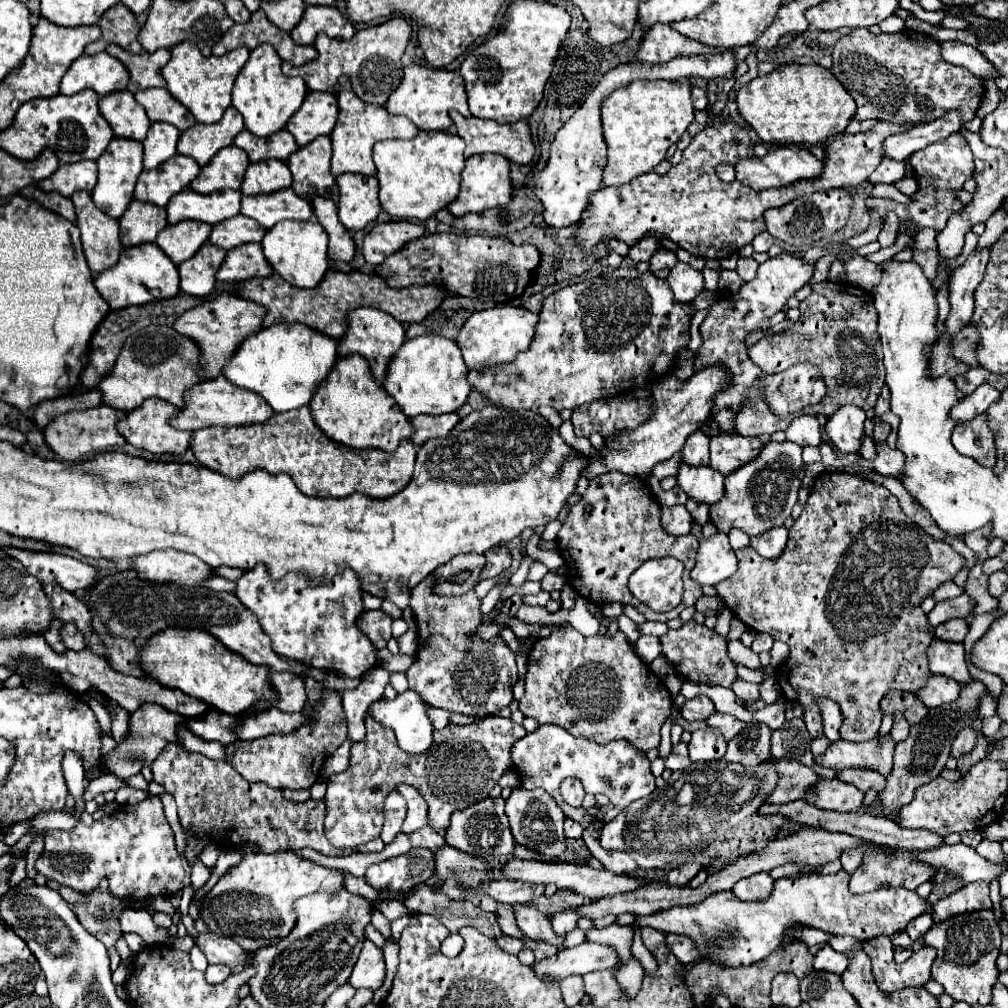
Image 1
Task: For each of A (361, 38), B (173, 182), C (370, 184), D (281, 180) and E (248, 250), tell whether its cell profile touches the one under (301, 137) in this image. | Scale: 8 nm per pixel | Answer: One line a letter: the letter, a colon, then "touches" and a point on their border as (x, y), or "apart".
A: touches (322, 91)
B: apart
C: apart
D: apart
E: apart

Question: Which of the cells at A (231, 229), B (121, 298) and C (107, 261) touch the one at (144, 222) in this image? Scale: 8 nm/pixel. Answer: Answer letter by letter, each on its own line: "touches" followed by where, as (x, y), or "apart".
A: apart
B: touches (138, 244)
C: touches (119, 234)

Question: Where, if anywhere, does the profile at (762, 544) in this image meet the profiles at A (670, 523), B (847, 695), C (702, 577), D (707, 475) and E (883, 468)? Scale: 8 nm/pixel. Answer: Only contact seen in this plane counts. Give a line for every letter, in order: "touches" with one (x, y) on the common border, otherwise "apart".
A: apart
B: touches (776, 556)
C: apart
D: apart
E: apart

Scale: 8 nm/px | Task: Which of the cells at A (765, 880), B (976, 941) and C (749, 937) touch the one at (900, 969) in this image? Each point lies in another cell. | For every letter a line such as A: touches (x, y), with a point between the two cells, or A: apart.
A: apart
B: touches (933, 959)
C: touches (877, 936)

